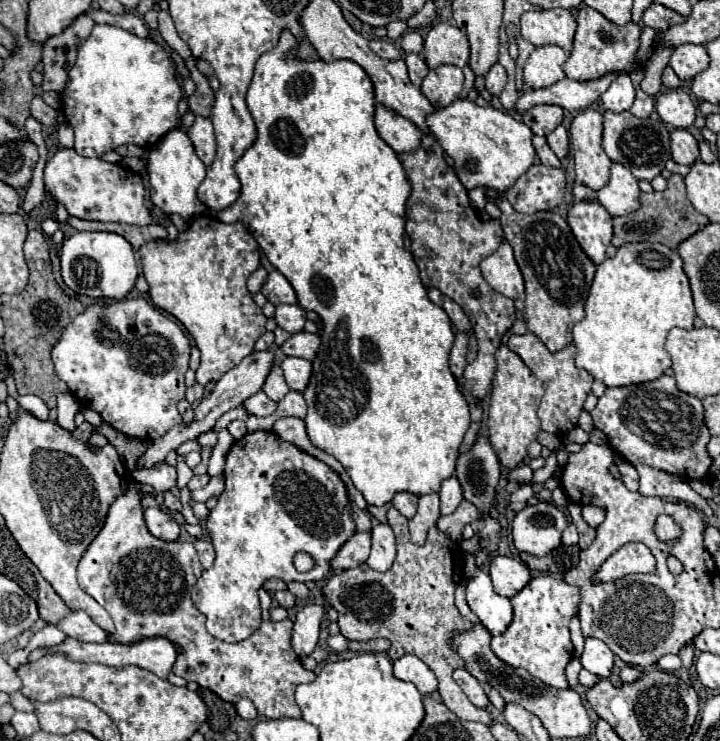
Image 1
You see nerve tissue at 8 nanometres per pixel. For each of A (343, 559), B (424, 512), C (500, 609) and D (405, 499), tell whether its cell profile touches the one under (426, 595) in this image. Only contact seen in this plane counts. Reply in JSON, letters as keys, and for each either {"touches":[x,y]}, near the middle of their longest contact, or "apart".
{"A":{"touches":[348,568]},"B":{"touches":[410,534]},"C":{"touches":[464,568]},"D":{"touches":[400,513]}}

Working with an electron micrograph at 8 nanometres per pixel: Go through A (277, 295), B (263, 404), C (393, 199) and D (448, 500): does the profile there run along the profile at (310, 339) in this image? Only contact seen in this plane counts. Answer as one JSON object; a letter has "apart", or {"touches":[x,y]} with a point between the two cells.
{"A":"apart","B":"apart","C":{"touches":[318,346]},"D":"apart"}

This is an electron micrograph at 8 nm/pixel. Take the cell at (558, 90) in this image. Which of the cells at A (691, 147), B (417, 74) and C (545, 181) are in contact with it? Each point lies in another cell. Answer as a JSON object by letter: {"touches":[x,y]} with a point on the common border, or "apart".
{"A":"apart","B":"apart","C":"apart"}

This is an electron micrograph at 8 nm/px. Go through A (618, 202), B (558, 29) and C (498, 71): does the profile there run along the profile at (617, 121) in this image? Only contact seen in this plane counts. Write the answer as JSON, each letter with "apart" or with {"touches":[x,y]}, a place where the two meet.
{"A":{"touches":[626,168]},"B":"apart","C":"apart"}

